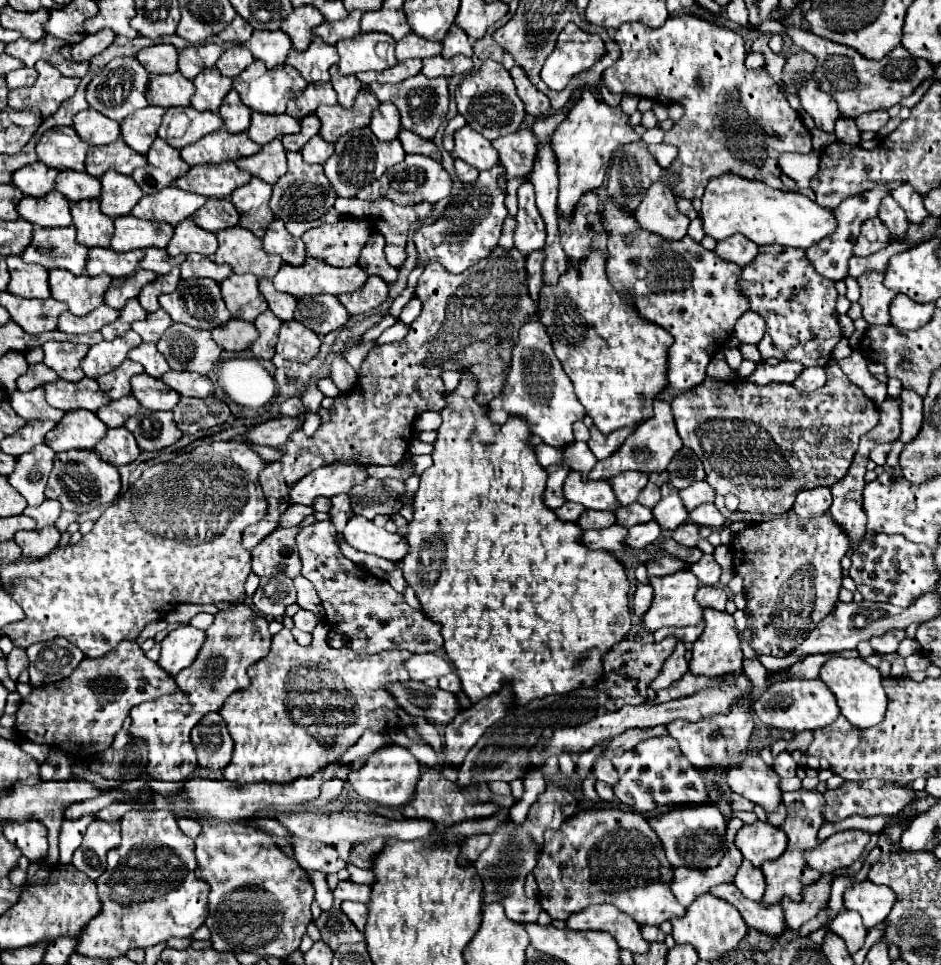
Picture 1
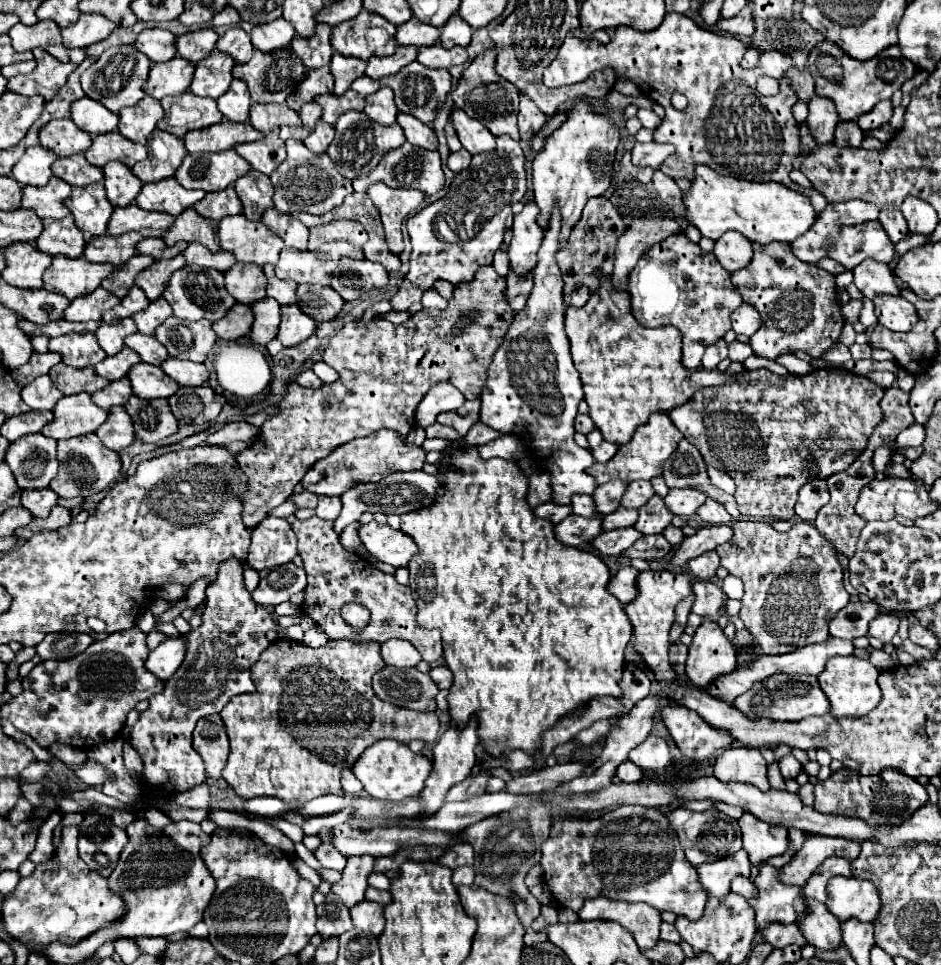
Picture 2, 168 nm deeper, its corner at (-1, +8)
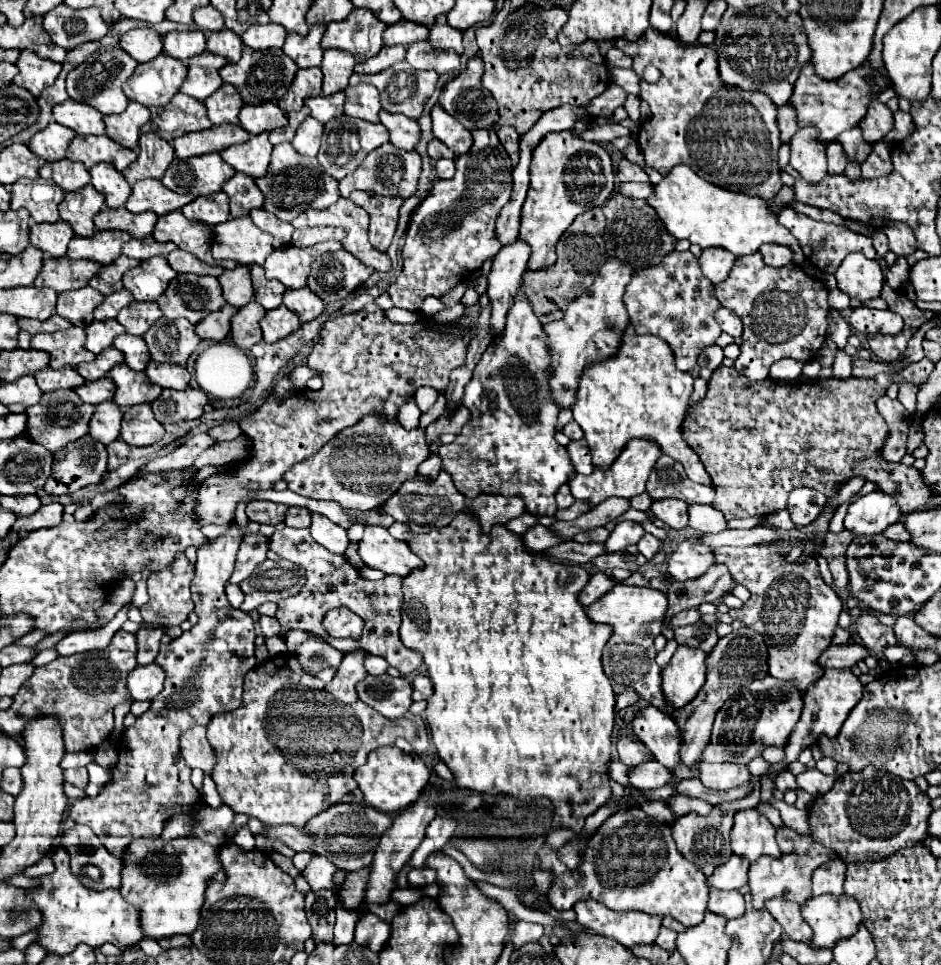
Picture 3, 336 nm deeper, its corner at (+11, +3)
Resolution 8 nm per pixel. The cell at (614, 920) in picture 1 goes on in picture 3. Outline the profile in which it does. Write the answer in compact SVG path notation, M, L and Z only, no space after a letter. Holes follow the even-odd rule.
M591 900L577 902L573 910L577 912L579 924L593 930L595 934L615 938L627 948L637 944L653 944L661 928L661 916L643 912L615 912Z

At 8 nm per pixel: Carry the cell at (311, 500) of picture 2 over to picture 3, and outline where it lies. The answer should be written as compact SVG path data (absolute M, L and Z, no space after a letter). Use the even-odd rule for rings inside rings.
M251 500L247 504L247 518L249 522L257 524L279 524L285 520L287 506L283 504L273 504L273 502L261 502L261 500Z

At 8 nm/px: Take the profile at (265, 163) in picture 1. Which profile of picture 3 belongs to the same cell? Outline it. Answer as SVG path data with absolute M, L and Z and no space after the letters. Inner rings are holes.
M263 132L259 136L253 136L249 142L229 146L227 150L221 152L221 158L237 172L243 172L251 178L259 178L267 174L271 150L273 146L269 142L269 134Z

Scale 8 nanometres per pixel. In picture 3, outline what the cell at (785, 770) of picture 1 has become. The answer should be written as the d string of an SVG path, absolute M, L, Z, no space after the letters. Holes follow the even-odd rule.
M789 770L781 772L781 774L775 778L775 788L777 788L777 790L781 790L781 792L787 792L787 790L795 790L795 788L797 788L795 776L793 776Z

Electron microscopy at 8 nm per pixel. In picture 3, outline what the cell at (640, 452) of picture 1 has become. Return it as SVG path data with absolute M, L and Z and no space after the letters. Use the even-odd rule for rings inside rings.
M631 440L623 454L619 454L619 458L613 462L613 466L609 470L593 470L591 476L583 476L583 474L577 474L569 480L569 486L571 486L571 494L577 498L577 500L583 500L589 504L589 508L597 506L599 502L611 498L611 496L617 496L617 498L633 498L637 494L643 494L645 492L645 482L649 478L649 472L651 468L655 466L657 458L661 456L661 450L659 446L655 446L655 442L649 442L649 440Z

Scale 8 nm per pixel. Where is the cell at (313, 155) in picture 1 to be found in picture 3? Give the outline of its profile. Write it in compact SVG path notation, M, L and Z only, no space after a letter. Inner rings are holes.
M307 116L303 120L303 124L299 126L295 138L293 138L293 148L303 154L303 156L317 156L319 144L321 144L321 136L323 136L323 124L317 122L315 118Z

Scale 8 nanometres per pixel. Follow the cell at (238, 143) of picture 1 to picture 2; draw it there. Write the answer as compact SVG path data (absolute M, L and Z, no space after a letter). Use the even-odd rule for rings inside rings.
M221 121L207 129L189 131L183 137L183 141L185 141L185 149L189 153L203 153L203 151L225 151L237 143L255 141L259 137L263 137L263 133L253 129L251 123Z

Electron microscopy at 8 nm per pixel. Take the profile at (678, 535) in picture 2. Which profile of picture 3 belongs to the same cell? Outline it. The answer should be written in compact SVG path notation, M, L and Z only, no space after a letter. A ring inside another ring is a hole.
M643 534L641 540L639 540L639 544L637 544L637 550L639 550L647 560L651 560L651 558L655 556L655 552L659 550L661 544L663 544L663 542L661 542L659 538L655 538L655 536L651 536L651 534Z

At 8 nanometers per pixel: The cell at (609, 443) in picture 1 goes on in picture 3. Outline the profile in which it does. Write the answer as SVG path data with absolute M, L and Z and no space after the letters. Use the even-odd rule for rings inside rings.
M577 440L577 442L571 442L567 446L567 452L569 452L569 458L573 462L573 470L577 474L591 474L593 472L593 462L591 462L591 454L589 454L589 448L585 444L585 440Z

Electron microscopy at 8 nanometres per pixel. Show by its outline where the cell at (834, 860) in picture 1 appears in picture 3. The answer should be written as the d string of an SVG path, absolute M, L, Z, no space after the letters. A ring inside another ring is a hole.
M787 826L777 830L777 842L783 852L779 862L771 862L771 864L767 864L767 868L763 868L763 864L761 864L761 868L759 868L759 864L749 866L749 888L751 888L751 896L753 896L753 906L757 910L763 908L765 900L777 898L777 896L787 898L797 904L807 902L811 898L811 892L807 892L807 890L811 888L811 876L817 870L817 866L839 858L833 850L827 850L823 844L815 842L811 836L799 836Z

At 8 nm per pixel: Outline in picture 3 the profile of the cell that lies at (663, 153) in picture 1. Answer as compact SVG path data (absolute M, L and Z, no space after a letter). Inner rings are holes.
M625 158L619 162L617 178L621 182L651 182L649 176L645 174L645 170L641 166L637 166L637 164L633 164L633 162L625 160Z

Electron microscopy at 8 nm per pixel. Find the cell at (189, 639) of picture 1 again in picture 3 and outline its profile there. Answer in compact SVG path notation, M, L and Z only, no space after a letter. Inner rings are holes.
M157 664L137 666L127 678L129 696L135 702L151 702L163 690L165 672Z

